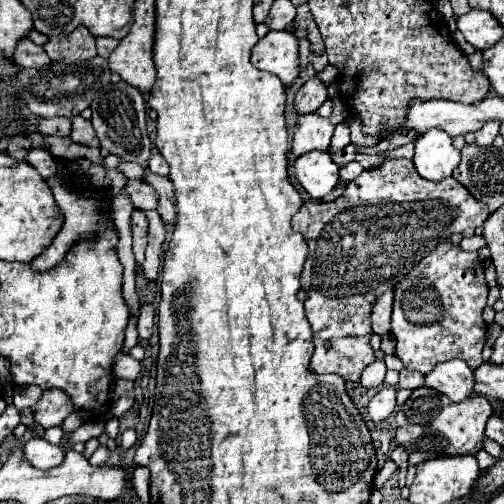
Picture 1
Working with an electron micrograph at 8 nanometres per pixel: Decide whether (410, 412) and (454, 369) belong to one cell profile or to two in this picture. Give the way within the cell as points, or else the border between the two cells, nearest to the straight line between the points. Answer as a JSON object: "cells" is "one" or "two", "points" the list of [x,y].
{"cells":"two","points":[[424,385],[445,394],[452,402],[461,402],[474,395]]}

